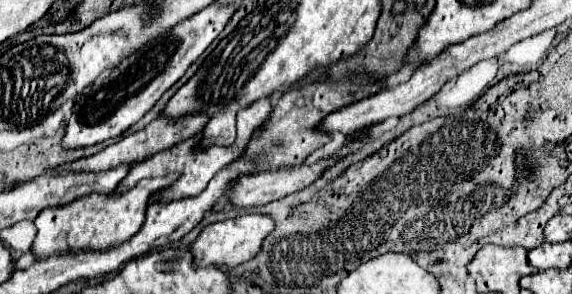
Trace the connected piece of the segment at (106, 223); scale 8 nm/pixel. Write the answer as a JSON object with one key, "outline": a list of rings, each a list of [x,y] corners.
{"outline":[[[175,175],[159,177],[159,179],[141,179],[133,189],[129,189],[123,195],[117,195],[117,193],[95,195],[93,193],[93,195],[81,197],[69,205],[63,205],[63,207],[43,209],[35,219],[37,237],[33,241],[31,253],[39,261],[39,259],[53,257],[53,255],[69,253],[69,251],[77,253],[81,249],[105,251],[105,249],[111,249],[111,247],[131,239],[143,225],[149,195],[157,189],[167,187],[173,179],[175,179]]]}

